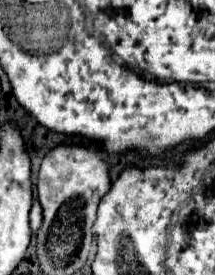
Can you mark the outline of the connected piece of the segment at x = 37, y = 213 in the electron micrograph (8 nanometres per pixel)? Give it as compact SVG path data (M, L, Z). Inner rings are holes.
M33 202L29 213L29 221L30 221L31 231L35 235L42 223L42 209L39 202Z

